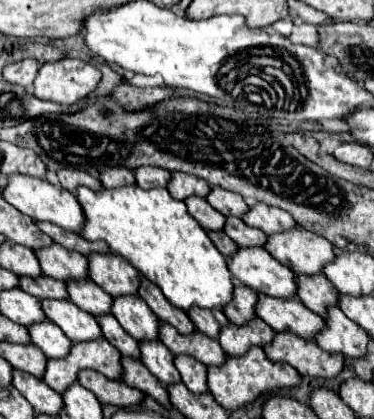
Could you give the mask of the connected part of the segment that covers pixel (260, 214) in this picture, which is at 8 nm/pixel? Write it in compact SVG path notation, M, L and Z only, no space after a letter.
M262 203L252 205L242 215L242 221L246 225L250 225L250 227L262 229L266 235L280 233L280 231L288 231L288 229L294 229L296 227L296 223L290 217L290 213L286 213L284 209L272 207L272 205L262 205Z

